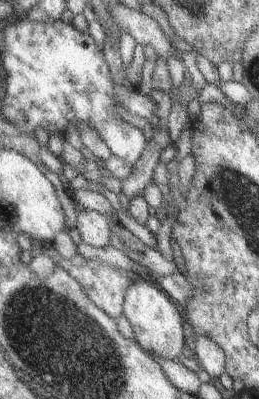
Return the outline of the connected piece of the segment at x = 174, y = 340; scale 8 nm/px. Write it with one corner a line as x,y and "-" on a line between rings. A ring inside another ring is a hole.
138,279
128,287
127,297
123,303
123,314
130,322
136,340
146,353
158,355
162,359
177,361
183,355
185,337
182,333
184,329
184,317
180,315
181,307
174,300
170,299
161,287
156,287
154,283
146,279

